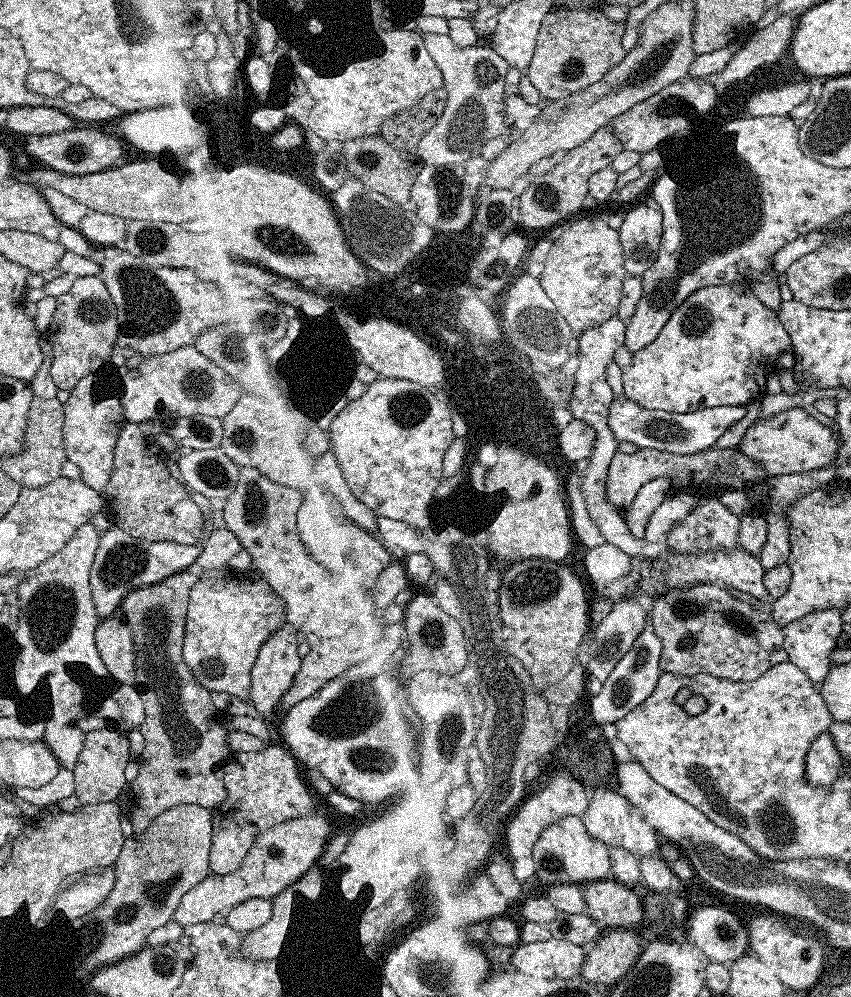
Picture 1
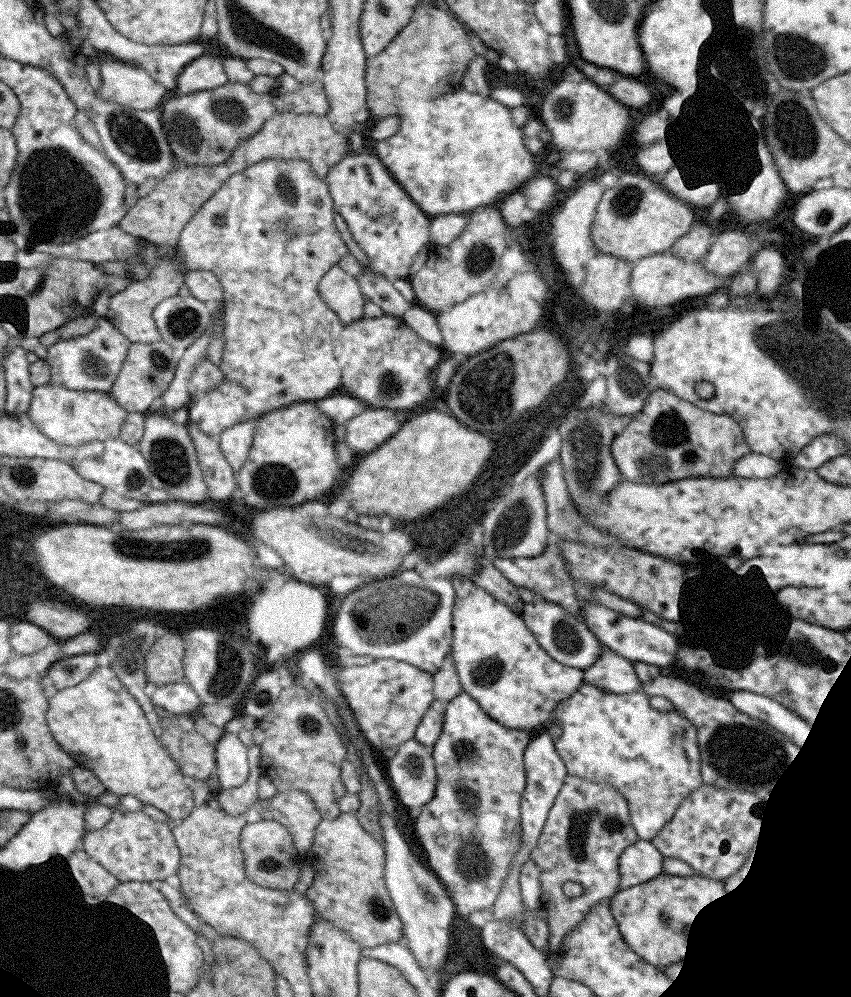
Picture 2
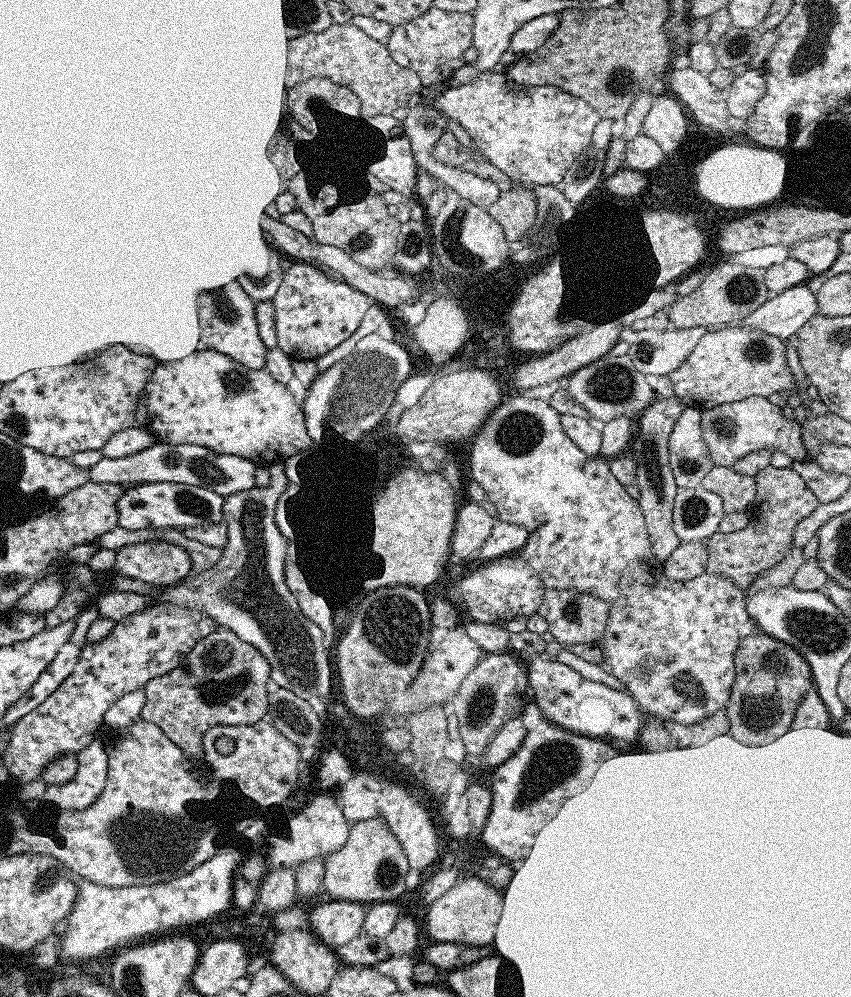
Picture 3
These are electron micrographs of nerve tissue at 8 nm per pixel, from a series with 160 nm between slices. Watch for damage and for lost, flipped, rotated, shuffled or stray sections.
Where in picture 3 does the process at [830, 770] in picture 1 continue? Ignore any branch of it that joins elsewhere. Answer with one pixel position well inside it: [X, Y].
[92, 778]

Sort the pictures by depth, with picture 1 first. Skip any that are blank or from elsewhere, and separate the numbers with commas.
1, 3, 2

